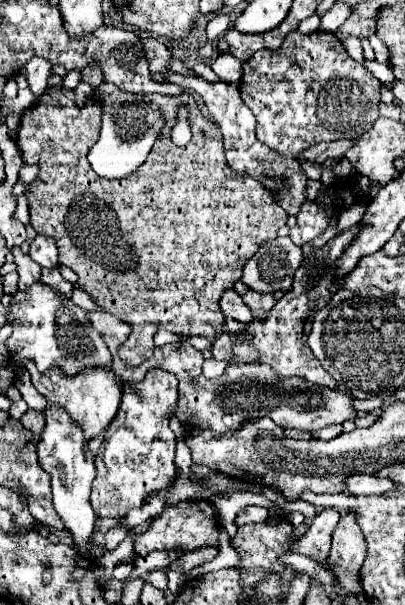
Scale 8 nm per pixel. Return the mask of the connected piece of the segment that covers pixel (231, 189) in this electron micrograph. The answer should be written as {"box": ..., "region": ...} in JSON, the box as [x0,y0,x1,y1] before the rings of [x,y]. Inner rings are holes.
{"box":[17,88,287,366],"region":[[[47,88],[43,96],[39,96],[37,100],[37,106],[33,108],[27,108],[25,114],[21,116],[21,126],[19,126],[19,132],[17,132],[17,146],[21,148],[21,154],[23,154],[23,160],[27,164],[37,164],[39,166],[39,176],[33,184],[27,186],[27,196],[29,196],[29,212],[31,212],[31,224],[33,228],[37,230],[37,234],[43,234],[43,236],[49,236],[55,240],[57,248],[59,248],[59,264],[61,266],[69,266],[77,276],[77,286],[87,292],[95,304],[99,308],[103,308],[105,312],[109,314],[115,314],[119,320],[127,322],[131,326],[131,336],[129,340],[119,348],[119,356],[123,362],[127,362],[129,366],[139,366],[141,362],[149,360],[151,358],[151,350],[153,350],[153,334],[157,330],[167,330],[167,332],[173,332],[173,334],[181,334],[181,336],[207,336],[211,340],[215,340],[217,336],[217,330],[223,328],[223,314],[219,312],[219,298],[221,294],[227,290],[227,288],[233,288],[233,284],[241,278],[243,274],[243,266],[245,262],[255,254],[255,250],[261,246],[263,240],[271,240],[277,236],[277,230],[287,222],[287,212],[271,198],[269,190],[253,180],[251,176],[239,176],[239,172],[231,172],[231,168],[227,168],[227,158],[223,156],[223,140],[221,140],[221,132],[219,128],[205,120],[203,114],[199,112],[193,96],[189,96],[187,92],[181,94],[181,96],[161,96],[161,108],[151,104],[151,108],[157,108],[165,114],[167,118],[167,124],[163,128],[163,134],[161,138],[155,142],[155,146],[151,148],[147,160],[129,176],[125,176],[123,180],[103,180],[103,178],[97,178],[97,174],[93,172],[93,168],[89,166],[87,162],[87,152],[89,148],[97,142],[99,138],[99,130],[101,130],[101,106],[95,102],[95,98],[91,98],[83,108],[79,108],[75,104],[75,90],[67,90],[67,88]],[[181,106],[187,106],[191,110],[191,132],[193,132],[193,138],[191,142],[185,146],[185,148],[177,148],[173,142],[171,142],[171,128],[173,124],[177,122],[177,110]]]}

